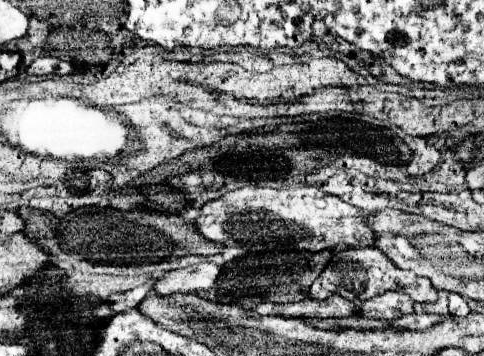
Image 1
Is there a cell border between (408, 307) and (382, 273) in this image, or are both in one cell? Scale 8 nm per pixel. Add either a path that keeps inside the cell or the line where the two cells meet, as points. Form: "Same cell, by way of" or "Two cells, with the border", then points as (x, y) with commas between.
Two cells, with the border (359, 305), (366, 300), (371, 300), (374, 296), (394, 290), (404, 291), (415, 303)

